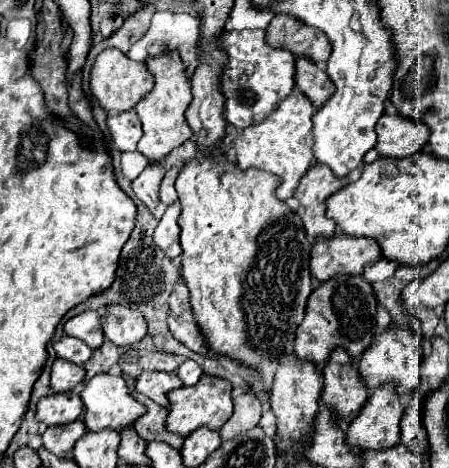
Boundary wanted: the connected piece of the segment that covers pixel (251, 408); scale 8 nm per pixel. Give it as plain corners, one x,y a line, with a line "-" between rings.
240,394
234,398
234,414
230,420
220,428
222,440
230,440
250,428
254,428
260,422
262,416
262,404
252,394

